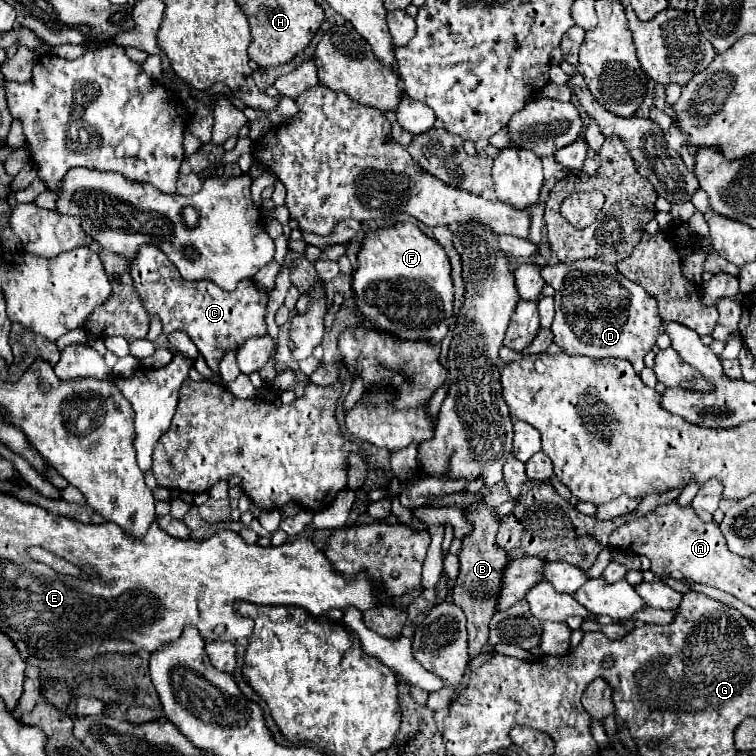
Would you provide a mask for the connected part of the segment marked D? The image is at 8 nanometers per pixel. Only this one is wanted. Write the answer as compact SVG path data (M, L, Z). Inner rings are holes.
M579 259L573 263L555 263L547 265L541 271L543 279L555 289L555 319L551 325L551 331L555 335L555 343L563 347L569 355L585 355L591 359L603 359L603 357L619 357L627 359L637 373L641 373L643 357L651 347L655 345L655 339L659 333L663 333L663 319L659 317L655 299L647 295L639 285L625 279L617 273L615 265L603 265L599 261L591 259ZM589 299L597 299L597 305L591 305Z

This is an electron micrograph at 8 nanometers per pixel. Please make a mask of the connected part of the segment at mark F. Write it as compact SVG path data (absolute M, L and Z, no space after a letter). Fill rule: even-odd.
M411 223L367 233L357 253L353 293L361 313L377 327L401 339L427 339L441 343L453 323L455 287L445 249Z

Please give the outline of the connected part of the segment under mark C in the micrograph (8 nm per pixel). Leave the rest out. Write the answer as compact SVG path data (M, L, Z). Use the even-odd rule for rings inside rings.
M143 245L135 259L131 259L131 279L133 287L151 317L159 317L163 323L163 333L171 335L173 331L185 331L199 353L205 357L207 365L217 371L217 363L227 349L241 347L253 335L265 335L265 305L267 293L259 291L251 279L241 281L235 291L225 291L211 281L187 281L179 277L179 271L167 255L155 245Z

